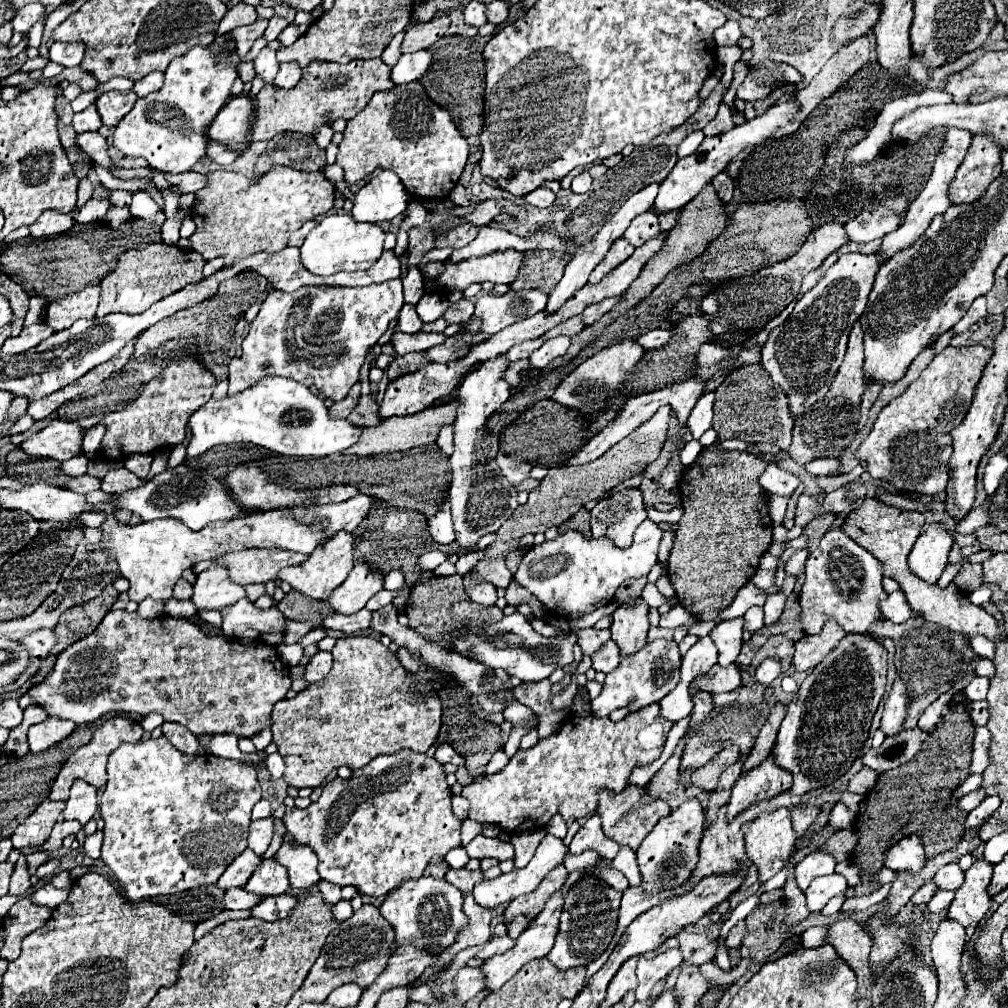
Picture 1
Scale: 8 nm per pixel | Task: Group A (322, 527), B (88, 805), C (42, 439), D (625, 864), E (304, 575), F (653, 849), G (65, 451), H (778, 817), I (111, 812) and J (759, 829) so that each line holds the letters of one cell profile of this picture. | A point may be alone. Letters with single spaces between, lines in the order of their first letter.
A
B
C G
D
E
F
H J
I

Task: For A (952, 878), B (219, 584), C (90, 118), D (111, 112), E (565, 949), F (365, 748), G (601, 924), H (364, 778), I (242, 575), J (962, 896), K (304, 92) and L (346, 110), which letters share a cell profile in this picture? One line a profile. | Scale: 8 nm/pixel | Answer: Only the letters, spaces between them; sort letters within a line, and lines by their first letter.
A
B
C
D
E G
F
H
I
J
K L

